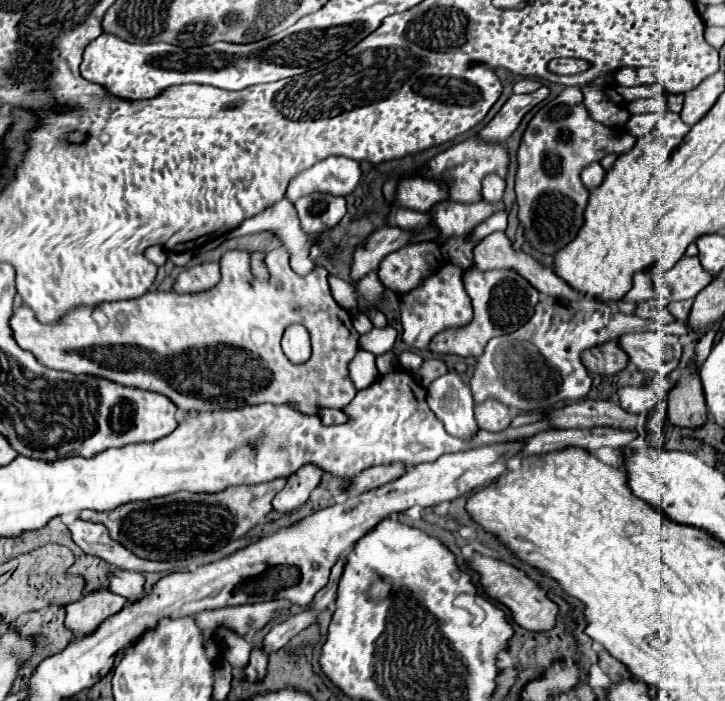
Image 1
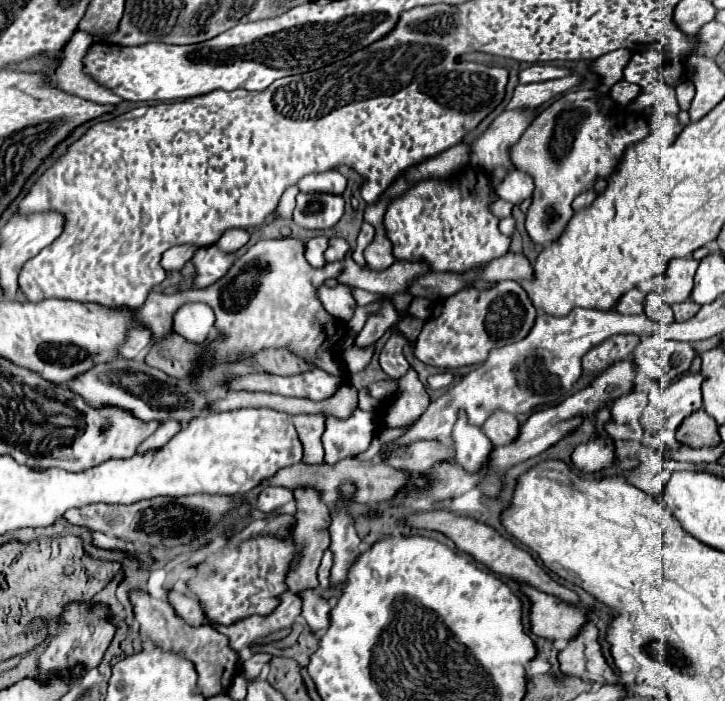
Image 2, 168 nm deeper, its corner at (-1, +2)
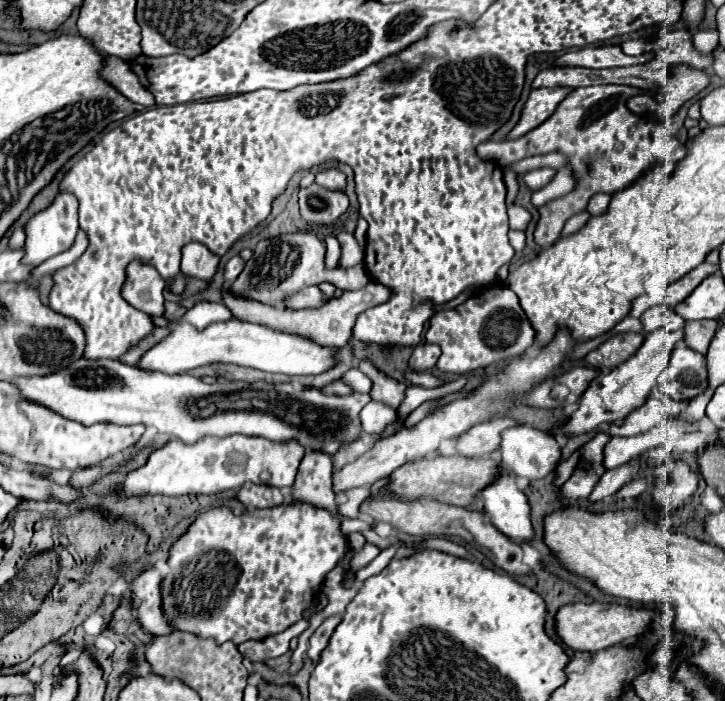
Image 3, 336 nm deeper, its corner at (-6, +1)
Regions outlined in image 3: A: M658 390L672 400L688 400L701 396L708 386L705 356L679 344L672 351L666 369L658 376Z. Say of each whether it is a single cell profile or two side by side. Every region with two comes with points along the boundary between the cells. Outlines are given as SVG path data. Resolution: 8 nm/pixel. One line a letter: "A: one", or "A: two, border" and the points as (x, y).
A: one

